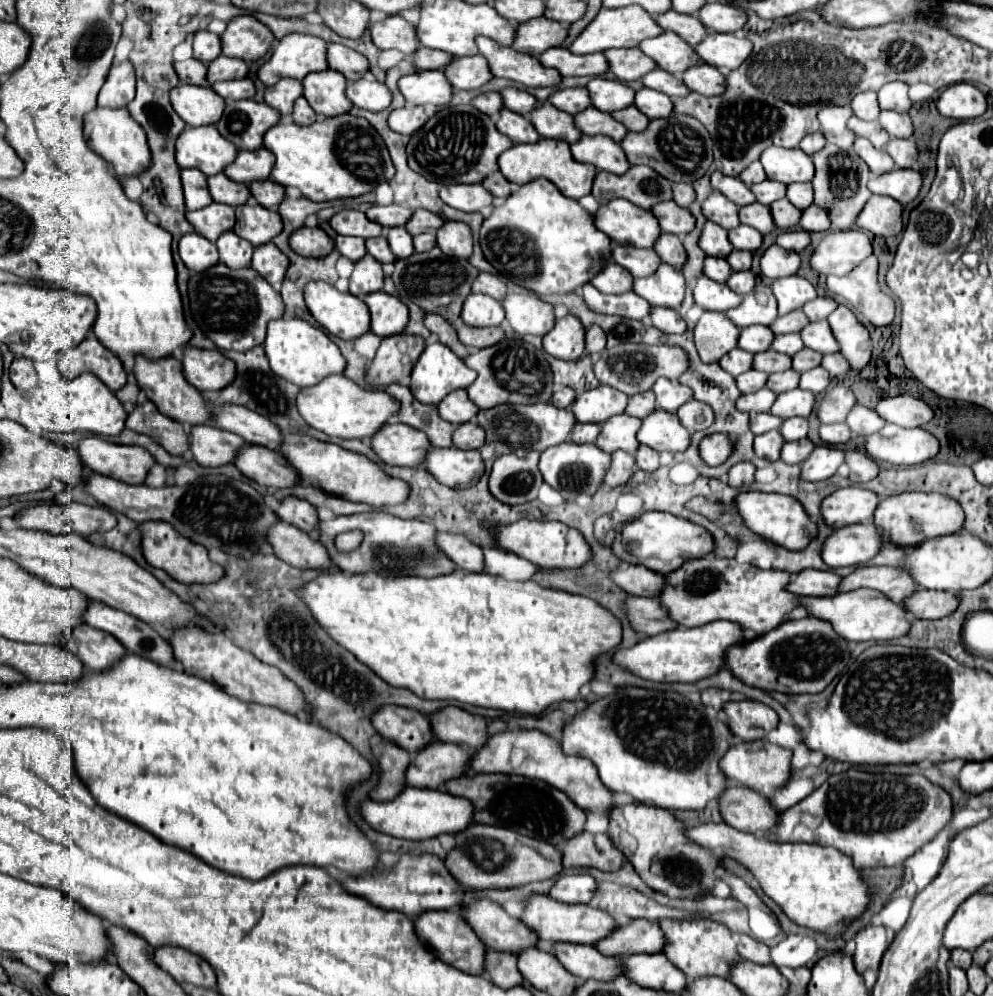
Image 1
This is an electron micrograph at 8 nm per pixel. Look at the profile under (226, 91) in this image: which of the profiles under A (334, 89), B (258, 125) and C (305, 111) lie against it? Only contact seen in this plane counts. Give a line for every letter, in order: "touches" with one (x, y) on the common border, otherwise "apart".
A: apart
B: touches (239, 99)
C: apart

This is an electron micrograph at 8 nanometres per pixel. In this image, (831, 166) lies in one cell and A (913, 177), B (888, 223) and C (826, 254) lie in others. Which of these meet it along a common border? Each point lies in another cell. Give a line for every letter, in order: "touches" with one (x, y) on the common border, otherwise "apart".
A: touches (868, 187)
B: touches (862, 210)
C: touches (843, 229)

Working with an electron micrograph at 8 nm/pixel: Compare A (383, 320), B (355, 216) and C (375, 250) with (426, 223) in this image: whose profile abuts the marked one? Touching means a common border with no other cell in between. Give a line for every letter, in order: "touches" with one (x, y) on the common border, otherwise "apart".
A: apart
B: apart
C: apart

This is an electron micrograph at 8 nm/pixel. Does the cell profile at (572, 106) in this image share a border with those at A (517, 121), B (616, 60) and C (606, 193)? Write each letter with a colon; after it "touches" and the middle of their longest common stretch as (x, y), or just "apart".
A: apart
B: apart
C: apart

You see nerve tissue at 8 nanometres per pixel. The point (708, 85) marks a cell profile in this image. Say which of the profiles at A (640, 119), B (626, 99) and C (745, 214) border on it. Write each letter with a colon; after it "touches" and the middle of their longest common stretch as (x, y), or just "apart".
A: apart
B: apart
C: apart

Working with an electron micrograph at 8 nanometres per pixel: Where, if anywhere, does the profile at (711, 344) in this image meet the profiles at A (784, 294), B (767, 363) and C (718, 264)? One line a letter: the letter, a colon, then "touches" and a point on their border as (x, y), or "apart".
A: apart
B: apart
C: apart

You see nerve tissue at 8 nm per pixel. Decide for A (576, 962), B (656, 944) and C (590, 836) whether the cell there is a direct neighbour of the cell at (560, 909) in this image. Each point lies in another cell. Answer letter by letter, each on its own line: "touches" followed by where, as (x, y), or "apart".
A: touches (573, 943)
B: touches (609, 935)
C: apart

